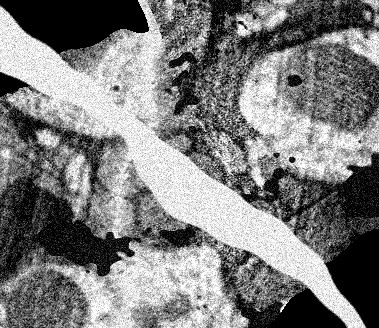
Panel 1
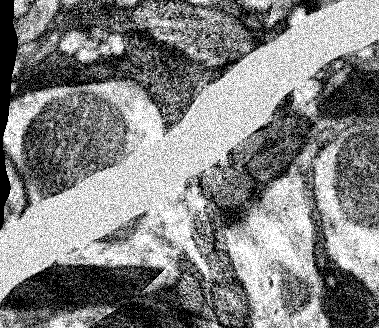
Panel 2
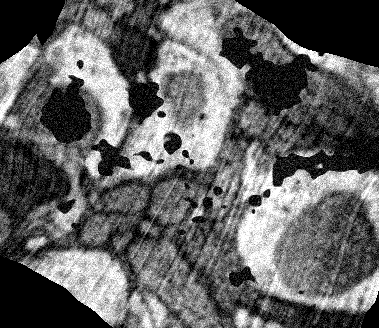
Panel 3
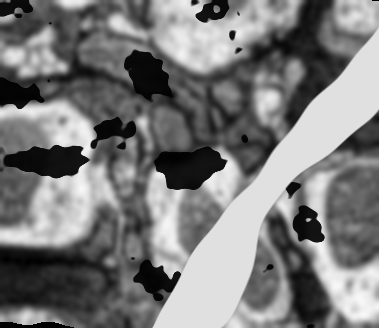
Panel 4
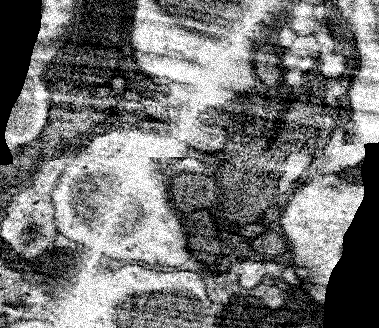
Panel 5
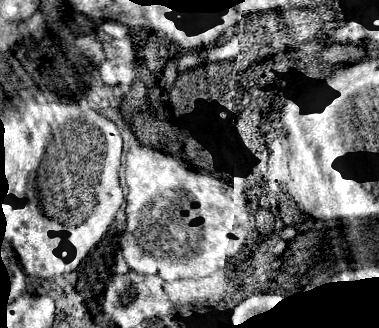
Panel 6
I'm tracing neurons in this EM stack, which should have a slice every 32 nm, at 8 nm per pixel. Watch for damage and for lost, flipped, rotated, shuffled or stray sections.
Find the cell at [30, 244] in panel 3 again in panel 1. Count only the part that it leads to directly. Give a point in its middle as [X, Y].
[43, 136]

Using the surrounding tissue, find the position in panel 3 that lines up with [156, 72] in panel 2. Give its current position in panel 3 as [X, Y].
[221, 272]

